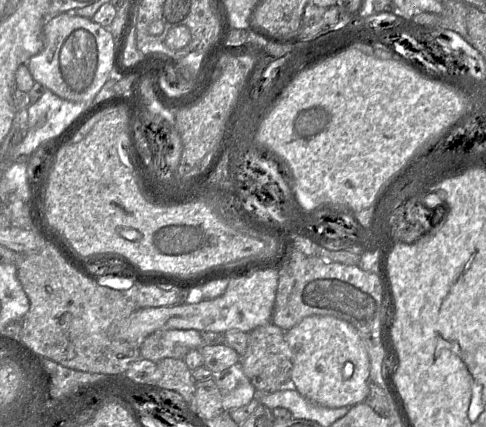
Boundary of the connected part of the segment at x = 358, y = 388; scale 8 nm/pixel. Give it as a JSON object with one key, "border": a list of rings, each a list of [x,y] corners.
{"border":[[[311,315],[284,332],[292,354],[290,385],[300,395],[328,408],[352,407],[365,401],[369,357],[362,338],[350,323],[329,315]]]}

